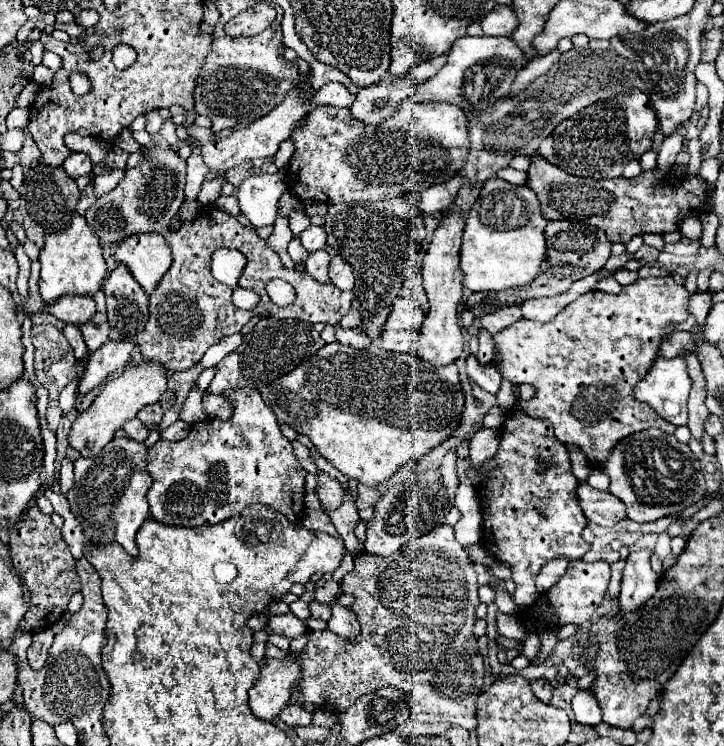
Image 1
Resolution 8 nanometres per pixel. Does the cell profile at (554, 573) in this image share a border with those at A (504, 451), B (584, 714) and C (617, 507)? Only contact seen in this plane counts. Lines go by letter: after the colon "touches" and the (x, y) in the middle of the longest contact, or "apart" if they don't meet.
A: touches (542, 567)
B: apart
C: apart

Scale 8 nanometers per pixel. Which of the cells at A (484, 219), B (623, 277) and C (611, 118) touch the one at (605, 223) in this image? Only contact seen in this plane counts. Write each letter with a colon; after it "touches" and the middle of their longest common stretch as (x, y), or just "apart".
A: touches (539, 201)
B: apart
C: touches (572, 173)

